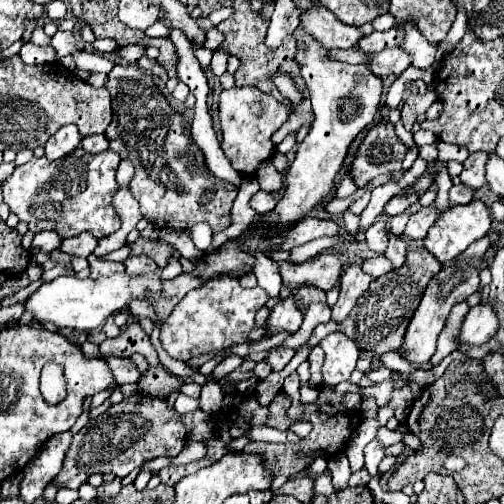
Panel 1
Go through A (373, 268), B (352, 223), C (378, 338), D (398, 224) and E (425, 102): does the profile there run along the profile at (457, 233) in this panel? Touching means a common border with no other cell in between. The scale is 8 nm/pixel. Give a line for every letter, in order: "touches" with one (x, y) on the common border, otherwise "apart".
A: apart
B: apart
C: touches (431, 253)
D: apart
E: apart

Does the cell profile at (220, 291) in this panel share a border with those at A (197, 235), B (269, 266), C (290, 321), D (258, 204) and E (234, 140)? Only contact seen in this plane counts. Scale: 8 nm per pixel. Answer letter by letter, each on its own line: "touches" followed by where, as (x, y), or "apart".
A: apart
B: touches (264, 290)
C: touches (250, 334)
D: apart
E: apart

